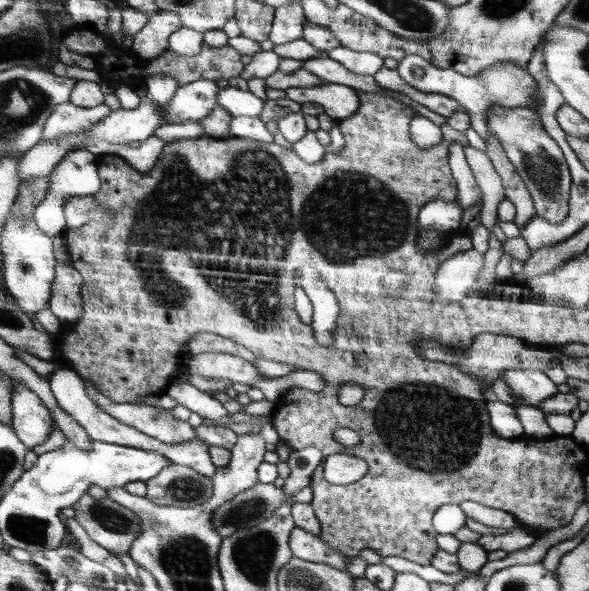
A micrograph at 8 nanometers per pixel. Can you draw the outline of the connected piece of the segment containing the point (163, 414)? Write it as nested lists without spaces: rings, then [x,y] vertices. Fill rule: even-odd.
[[[83,379],[89,398],[108,415],[134,430],[159,439],[162,443],[186,443],[199,439],[194,427],[187,421],[176,419],[169,409],[132,402],[114,403],[102,395],[89,379]]]

